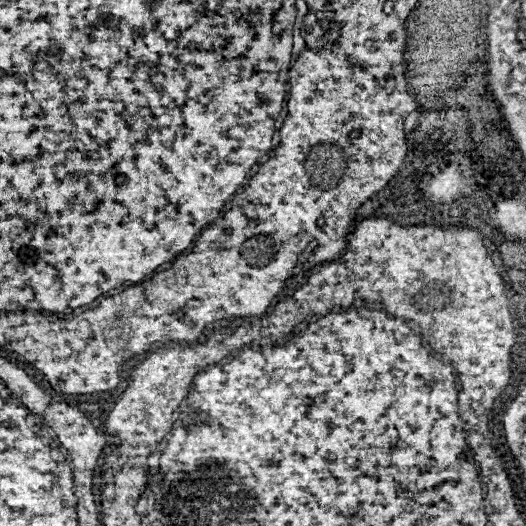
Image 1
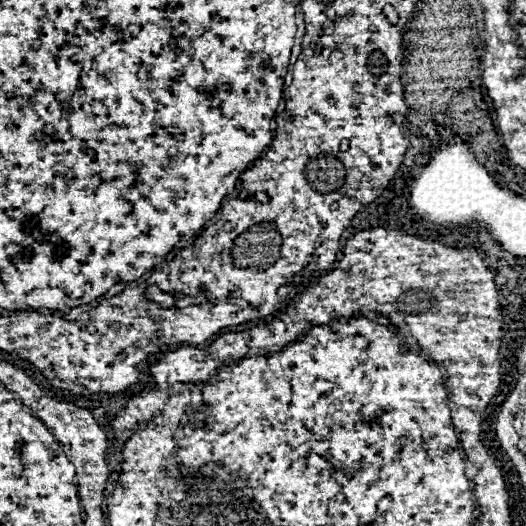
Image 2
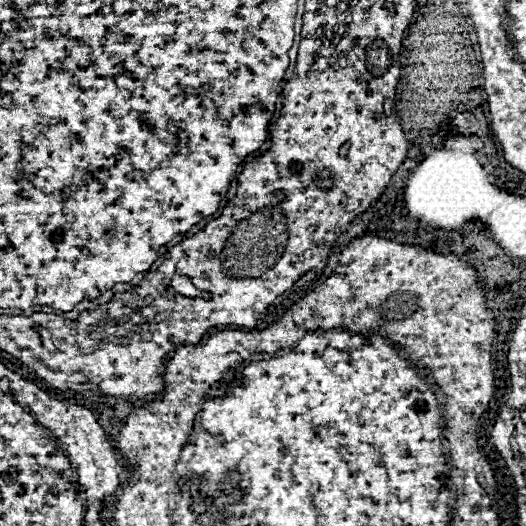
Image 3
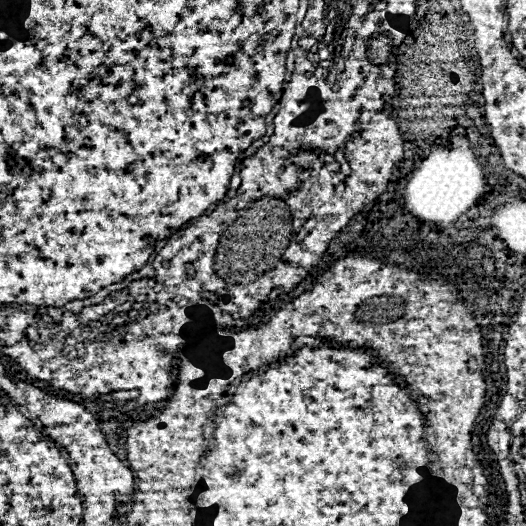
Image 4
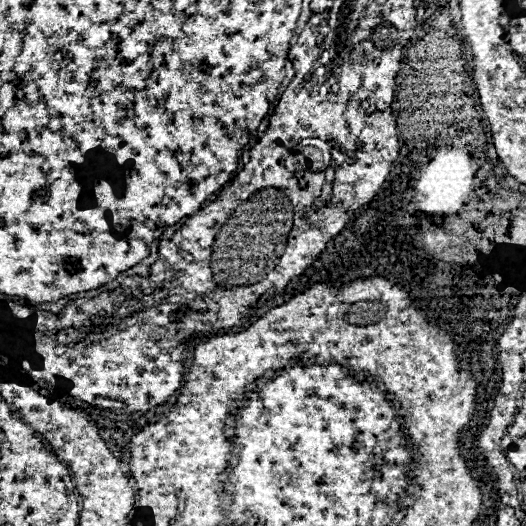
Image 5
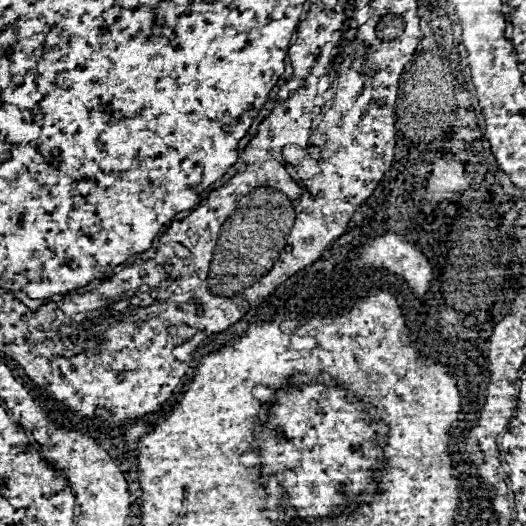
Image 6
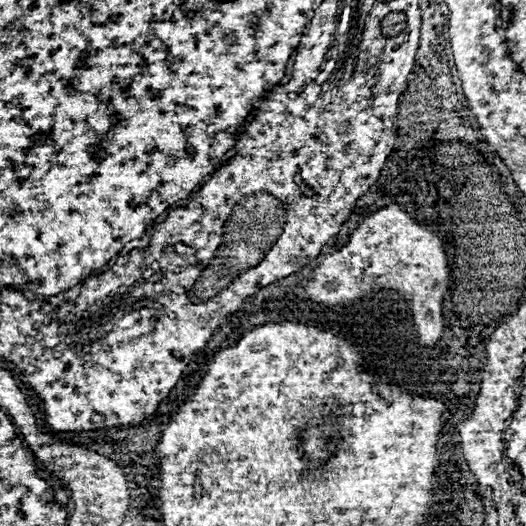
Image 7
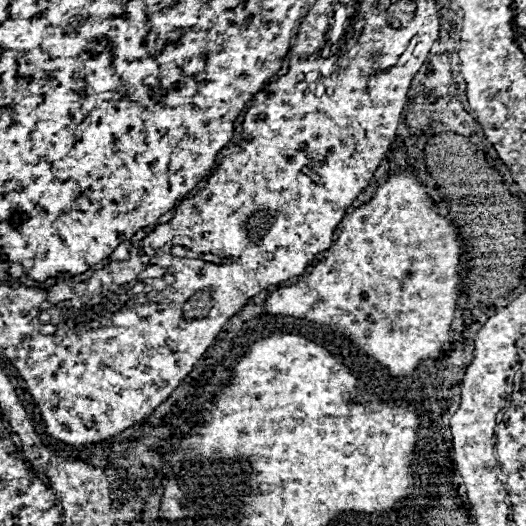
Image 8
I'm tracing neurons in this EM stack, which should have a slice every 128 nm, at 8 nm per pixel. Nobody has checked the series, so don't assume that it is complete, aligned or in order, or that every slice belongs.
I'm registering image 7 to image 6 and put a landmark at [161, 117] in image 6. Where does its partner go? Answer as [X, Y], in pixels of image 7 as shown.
[157, 112]

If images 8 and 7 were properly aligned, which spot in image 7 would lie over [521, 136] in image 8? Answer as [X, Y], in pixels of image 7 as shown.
[518, 132]

